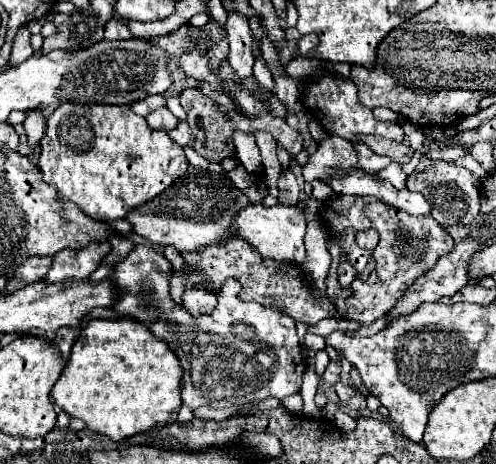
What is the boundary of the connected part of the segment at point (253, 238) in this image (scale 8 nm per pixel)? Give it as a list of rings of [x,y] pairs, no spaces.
[[[248,205],[238,213],[234,223],[234,233],[246,239],[250,245],[254,245],[262,257],[284,261],[284,263],[296,263],[296,265],[304,263],[306,259],[306,247],[304,247],[306,217],[300,207],[276,205],[268,209],[264,205]]]

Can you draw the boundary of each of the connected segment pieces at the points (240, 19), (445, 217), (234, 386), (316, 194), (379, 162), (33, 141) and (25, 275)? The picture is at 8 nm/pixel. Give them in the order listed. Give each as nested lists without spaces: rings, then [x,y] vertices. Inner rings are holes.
[[[228,11],[226,31],[230,41],[230,65],[234,67],[234,71],[238,71],[238,75],[250,75],[254,65],[254,53],[248,17],[240,11]]]
[[[432,159],[426,171],[412,173],[408,177],[406,189],[420,191],[426,197],[426,201],[432,205],[432,217],[442,223],[442,227],[474,223],[480,213],[480,183],[468,169],[454,165],[454,161]]]
[[[134,245],[128,257],[112,267],[110,281],[116,299],[110,309],[146,325],[180,359],[184,371],[182,401],[186,407],[244,407],[268,397],[284,399],[300,391],[306,357],[296,335],[296,321],[290,315],[276,307],[242,301],[242,283],[226,279],[220,287],[216,309],[210,315],[194,317],[170,297],[170,271],[172,263],[160,251]]]
[[[314,181],[312,183],[312,197],[318,199],[318,201],[324,201],[328,195],[332,195],[330,191],[332,191],[332,187],[324,181]]]
[[[354,143],[354,149],[356,149],[356,153],[358,153],[358,163],[360,163],[360,167],[362,167],[366,173],[380,171],[382,167],[388,167],[388,165],[392,163],[392,159],[374,155],[374,151],[370,151],[364,143]]]
[[[32,109],[26,113],[26,119],[24,119],[24,131],[26,131],[26,137],[28,137],[28,147],[30,147],[30,159],[36,159],[38,157],[38,147],[40,147],[40,141],[46,133],[46,115],[42,113],[42,109]]]
[[[30,257],[26,259],[26,263],[22,263],[22,267],[18,267],[18,271],[14,273],[14,277],[10,279],[8,287],[2,293],[12,293],[20,287],[12,287],[14,281],[22,281],[22,283],[36,283],[42,281],[46,277],[46,271],[50,267],[50,259],[48,257]]]

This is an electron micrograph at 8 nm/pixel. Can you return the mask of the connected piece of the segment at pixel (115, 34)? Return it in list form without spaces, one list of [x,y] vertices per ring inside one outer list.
[[[112,17],[108,23],[106,23],[106,29],[104,29],[104,39],[112,41],[120,41],[120,39],[130,39],[132,33],[128,31],[128,27],[122,23],[120,17]]]

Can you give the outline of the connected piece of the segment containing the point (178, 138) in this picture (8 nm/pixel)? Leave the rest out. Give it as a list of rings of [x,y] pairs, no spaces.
[[[178,121],[178,127],[172,129],[168,135],[170,135],[180,147],[184,147],[184,145],[192,145],[192,141],[194,141],[194,133],[190,131],[190,127],[188,127],[186,121]]]

